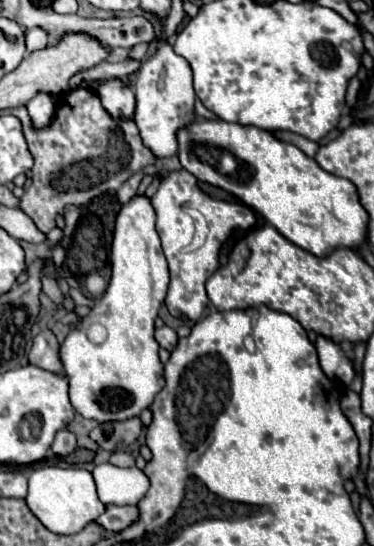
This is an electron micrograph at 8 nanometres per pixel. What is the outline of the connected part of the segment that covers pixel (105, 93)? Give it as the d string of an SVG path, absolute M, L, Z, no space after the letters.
M119 77L105 79L105 85L97 85L95 93L113 117L131 119L135 113L135 95L133 89L129 85L121 85L121 81L123 79Z

